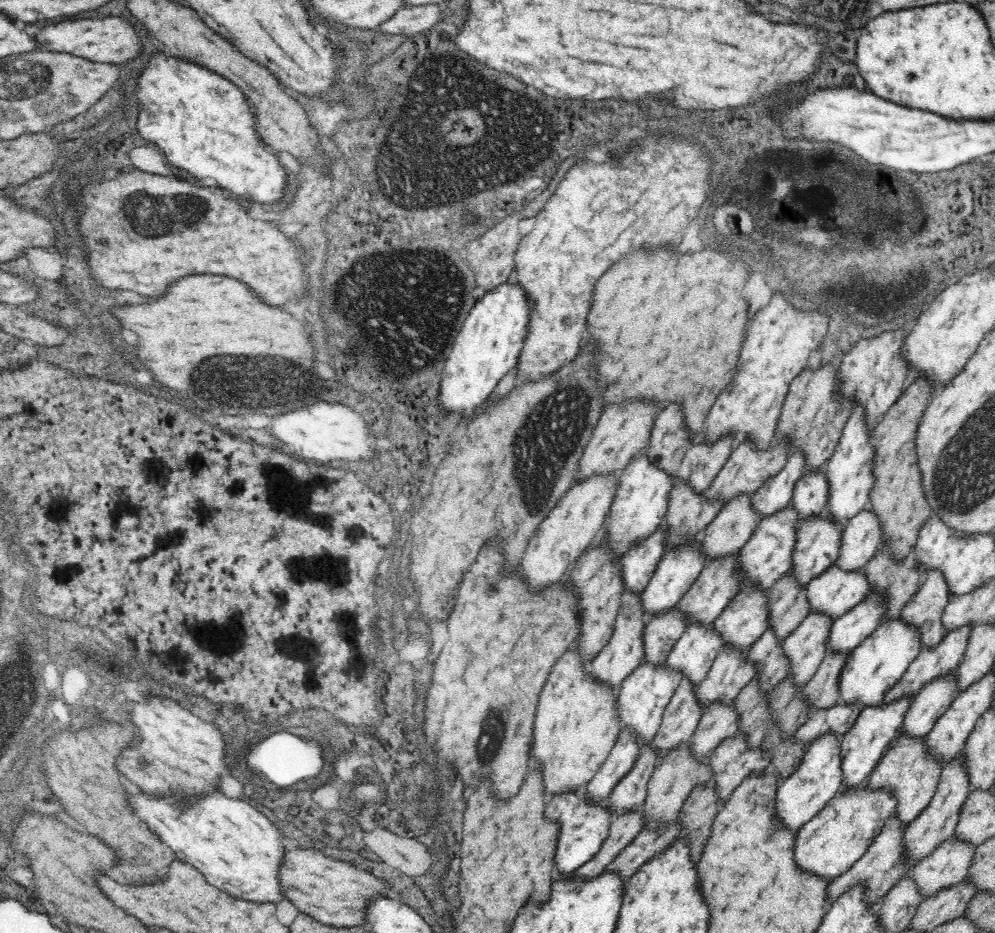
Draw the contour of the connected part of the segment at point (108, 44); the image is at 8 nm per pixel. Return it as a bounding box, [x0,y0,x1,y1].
[36,16,142,64]

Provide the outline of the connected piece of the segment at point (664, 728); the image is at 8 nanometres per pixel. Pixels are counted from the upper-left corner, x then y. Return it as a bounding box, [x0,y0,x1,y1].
[652,674,706,756]

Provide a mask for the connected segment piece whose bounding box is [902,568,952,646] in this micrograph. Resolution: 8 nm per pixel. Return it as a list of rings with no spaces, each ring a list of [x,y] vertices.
[[[930,568],[920,590],[902,608],[902,618],[908,618],[912,626],[920,626],[920,632],[924,632],[924,646],[936,646],[948,634],[942,624],[942,614],[950,598],[952,592],[946,574],[940,568]]]

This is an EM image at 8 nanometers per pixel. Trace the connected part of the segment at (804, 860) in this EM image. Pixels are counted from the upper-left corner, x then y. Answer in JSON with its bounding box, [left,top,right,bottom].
[796,782,898,880]

